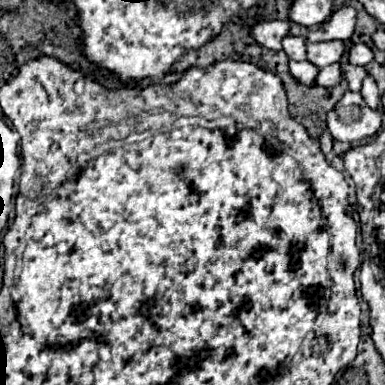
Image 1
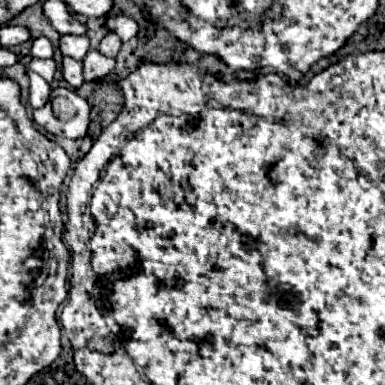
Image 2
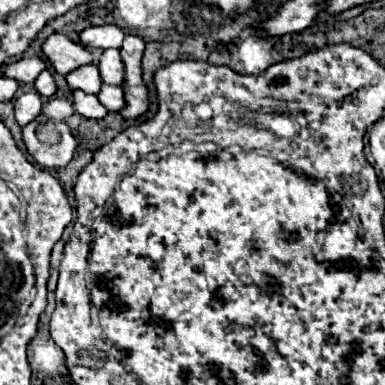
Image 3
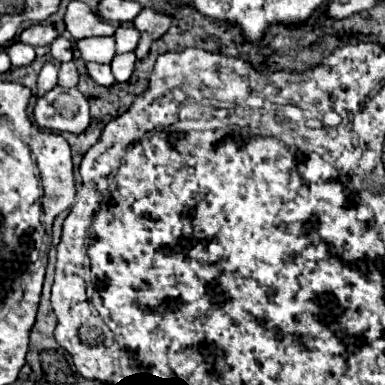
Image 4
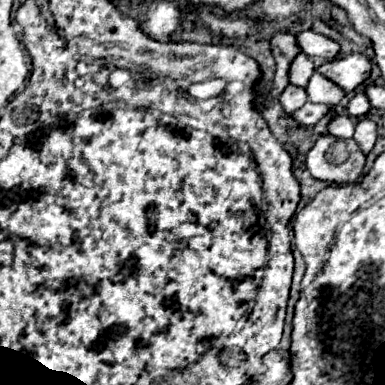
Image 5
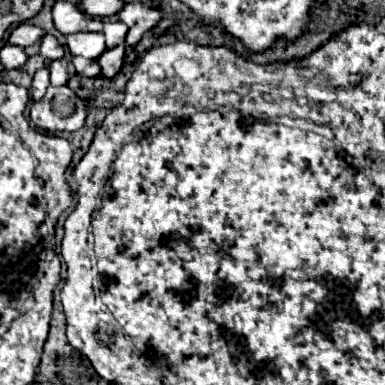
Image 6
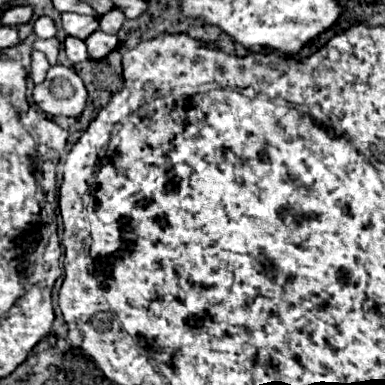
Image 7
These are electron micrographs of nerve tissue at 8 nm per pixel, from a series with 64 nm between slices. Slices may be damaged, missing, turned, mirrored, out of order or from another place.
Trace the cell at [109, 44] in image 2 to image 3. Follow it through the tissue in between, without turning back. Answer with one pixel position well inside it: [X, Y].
[112, 71]

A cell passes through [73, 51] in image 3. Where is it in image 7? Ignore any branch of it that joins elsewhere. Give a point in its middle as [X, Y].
[64, 0]

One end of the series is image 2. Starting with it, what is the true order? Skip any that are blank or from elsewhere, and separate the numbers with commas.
2, 7, 1, 6, 4, 5, 3

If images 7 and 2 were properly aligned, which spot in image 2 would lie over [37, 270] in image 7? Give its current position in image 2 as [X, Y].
[40, 293]

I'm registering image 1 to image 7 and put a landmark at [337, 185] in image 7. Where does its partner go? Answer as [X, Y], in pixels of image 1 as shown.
[79, 221]

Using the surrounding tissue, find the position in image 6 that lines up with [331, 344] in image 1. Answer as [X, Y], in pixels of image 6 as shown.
[93, 334]

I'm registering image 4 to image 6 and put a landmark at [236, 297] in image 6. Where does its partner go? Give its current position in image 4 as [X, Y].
[224, 310]

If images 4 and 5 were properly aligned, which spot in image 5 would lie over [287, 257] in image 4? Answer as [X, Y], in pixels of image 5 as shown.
[75, 213]

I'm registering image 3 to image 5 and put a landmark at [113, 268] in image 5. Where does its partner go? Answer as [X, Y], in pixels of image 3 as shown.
[231, 307]

